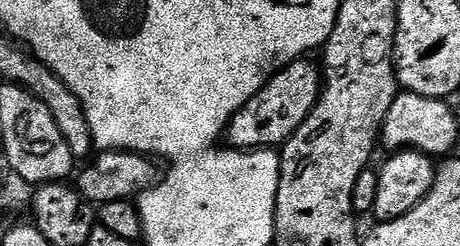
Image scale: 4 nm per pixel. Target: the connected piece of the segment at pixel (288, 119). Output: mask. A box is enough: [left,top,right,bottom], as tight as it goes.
[227,58,323,150]

